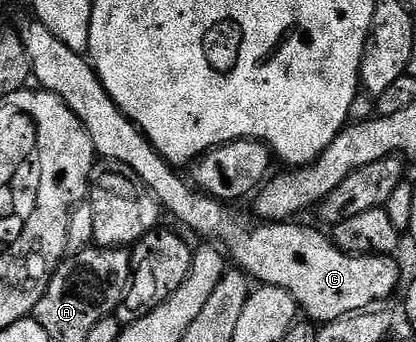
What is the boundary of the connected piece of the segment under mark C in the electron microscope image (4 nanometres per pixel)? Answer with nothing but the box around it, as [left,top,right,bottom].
[19,20,400,324]

